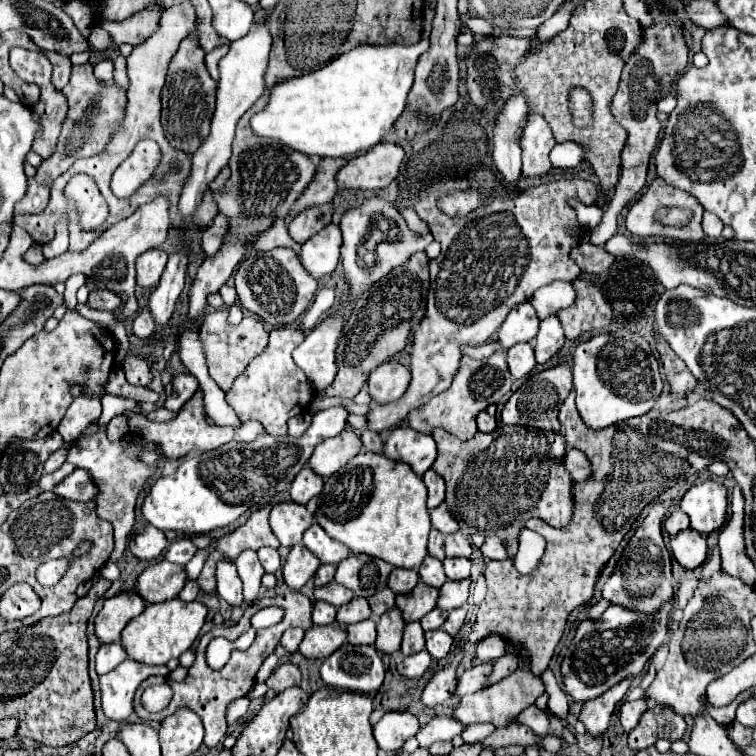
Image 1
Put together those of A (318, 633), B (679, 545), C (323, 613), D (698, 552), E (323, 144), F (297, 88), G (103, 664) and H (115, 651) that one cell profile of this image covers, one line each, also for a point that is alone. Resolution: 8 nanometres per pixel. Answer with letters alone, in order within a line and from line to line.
A
B D
C
E F
G H

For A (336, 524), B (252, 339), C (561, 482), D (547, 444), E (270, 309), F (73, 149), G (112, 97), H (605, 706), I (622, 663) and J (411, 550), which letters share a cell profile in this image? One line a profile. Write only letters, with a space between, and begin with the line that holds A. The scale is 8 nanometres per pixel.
A J
B
C D
E
F G
H
I

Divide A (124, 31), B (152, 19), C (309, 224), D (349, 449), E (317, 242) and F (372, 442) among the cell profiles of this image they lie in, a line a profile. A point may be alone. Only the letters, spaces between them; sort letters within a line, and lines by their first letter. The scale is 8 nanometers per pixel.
A B
C
D
E
F

